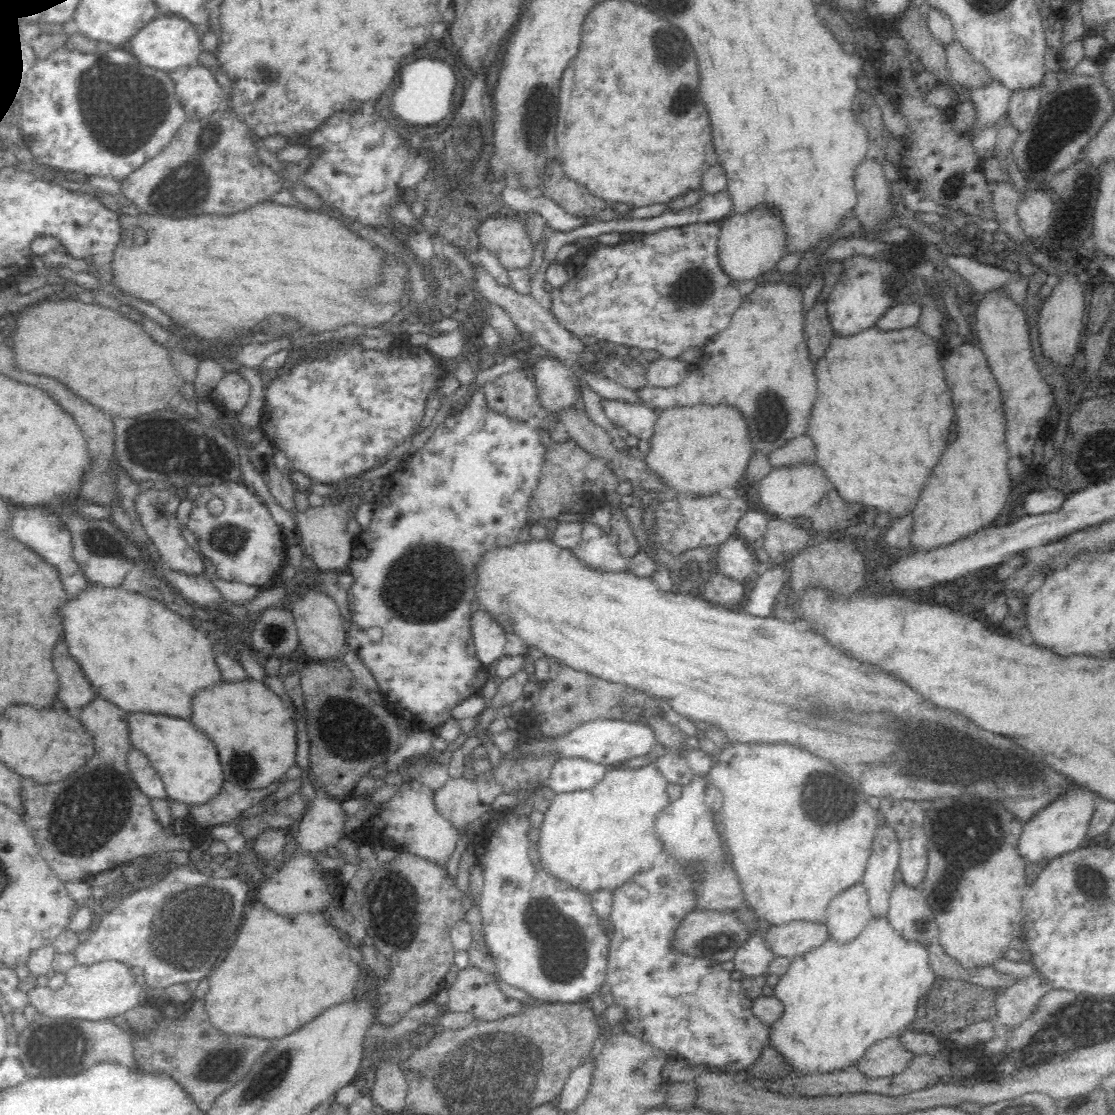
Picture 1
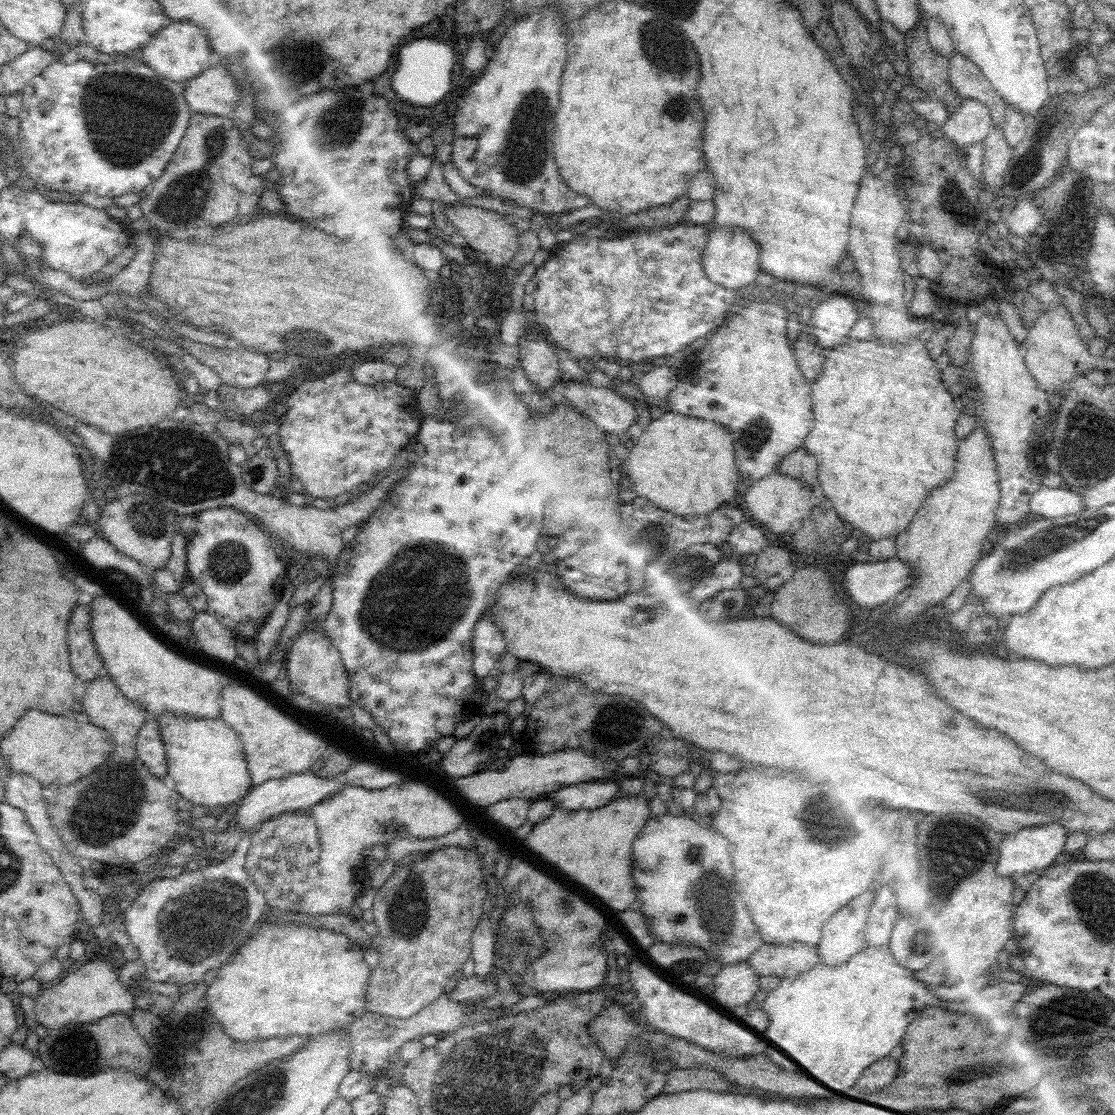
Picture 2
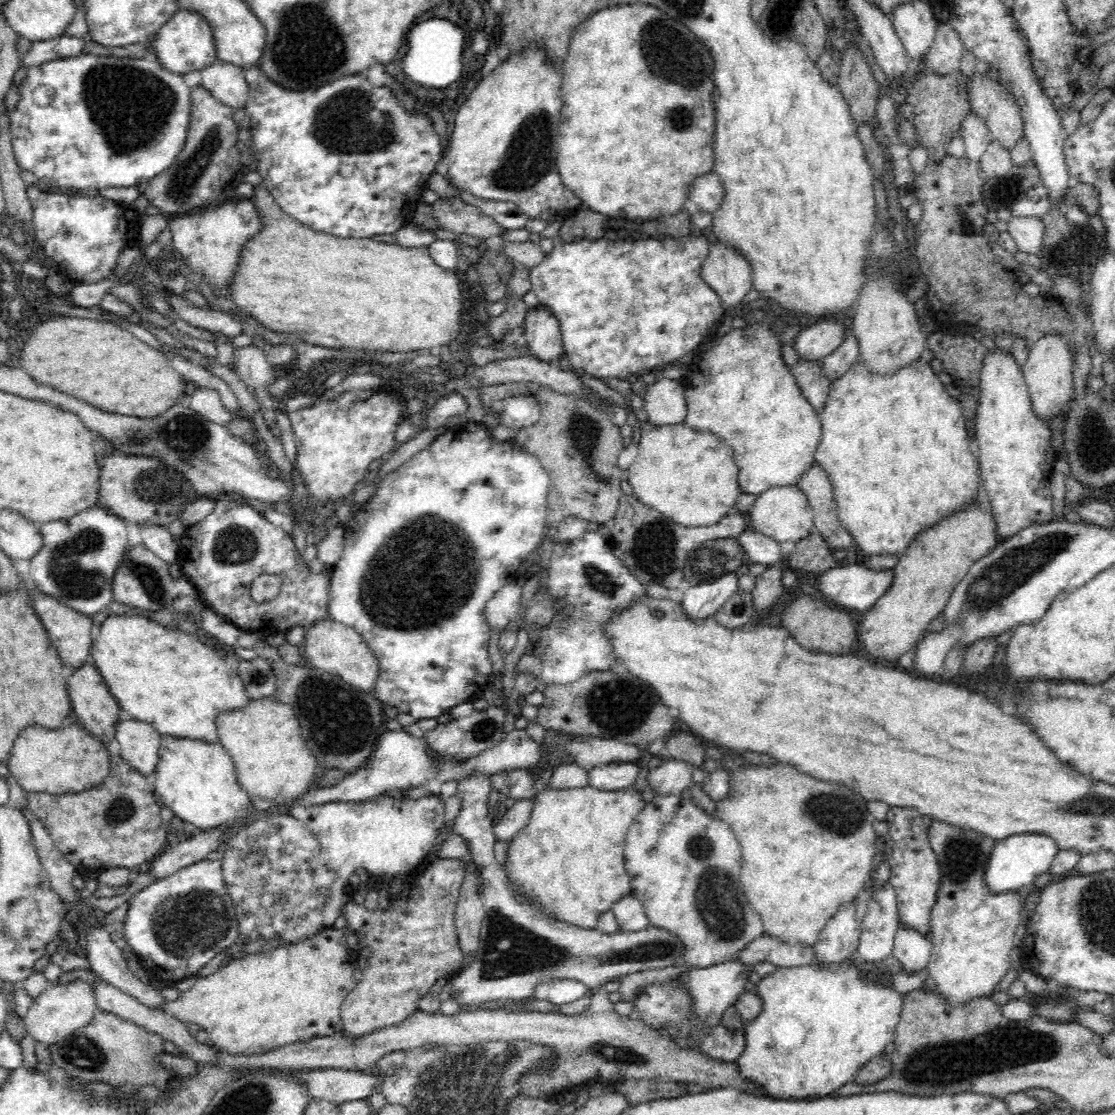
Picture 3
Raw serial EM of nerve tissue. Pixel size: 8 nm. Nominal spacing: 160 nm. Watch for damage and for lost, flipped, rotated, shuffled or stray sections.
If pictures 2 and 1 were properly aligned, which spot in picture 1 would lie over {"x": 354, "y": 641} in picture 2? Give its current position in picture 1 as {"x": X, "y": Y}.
{"x": 363, "y": 618}

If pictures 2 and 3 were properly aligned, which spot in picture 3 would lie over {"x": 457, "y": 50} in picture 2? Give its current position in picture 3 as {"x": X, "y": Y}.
{"x": 463, "y": 52}

